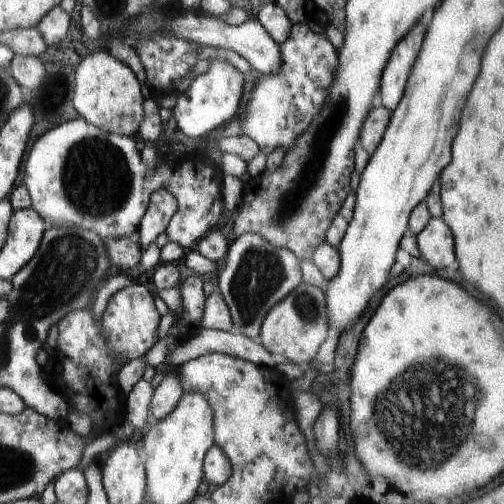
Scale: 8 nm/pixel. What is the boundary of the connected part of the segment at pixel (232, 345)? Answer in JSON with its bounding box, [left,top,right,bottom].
[166,329,277,372]

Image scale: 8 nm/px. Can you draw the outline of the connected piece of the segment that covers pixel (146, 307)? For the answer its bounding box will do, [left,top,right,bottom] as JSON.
[101,281,161,362]

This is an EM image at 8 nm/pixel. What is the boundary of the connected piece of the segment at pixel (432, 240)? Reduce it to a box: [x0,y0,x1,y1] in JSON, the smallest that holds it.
[417,217,454,268]

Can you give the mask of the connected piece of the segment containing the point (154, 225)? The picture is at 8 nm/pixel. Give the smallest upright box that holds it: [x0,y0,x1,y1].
[138,189,177,252]

